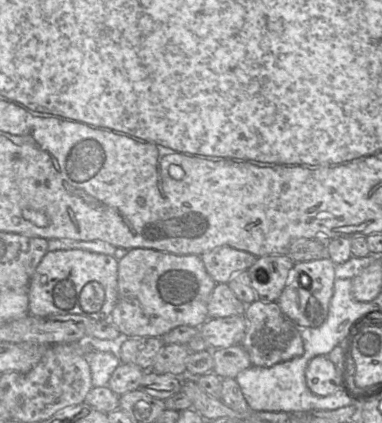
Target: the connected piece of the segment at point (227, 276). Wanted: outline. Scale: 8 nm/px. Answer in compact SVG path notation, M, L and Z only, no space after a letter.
M220 246L200 255L204 267L216 283L228 283L237 273L247 270L256 256L230 246Z

